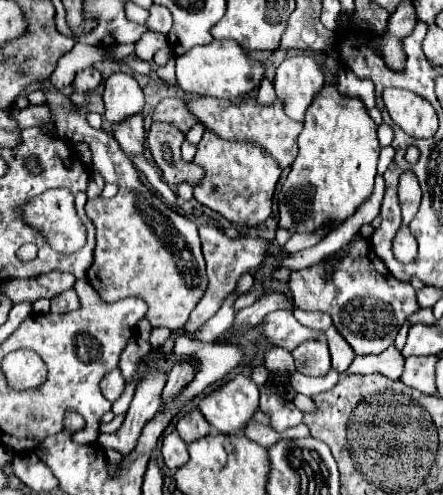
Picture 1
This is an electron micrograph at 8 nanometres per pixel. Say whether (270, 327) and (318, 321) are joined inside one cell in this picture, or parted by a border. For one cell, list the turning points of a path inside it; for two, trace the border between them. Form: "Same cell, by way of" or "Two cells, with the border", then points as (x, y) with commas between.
Two cells, with the border (293, 312), (294, 316), (296, 317), (296, 320), (298, 320), (300, 324), (303, 324), (304, 326), (311, 328), (312, 330), (318, 331), (323, 335)

